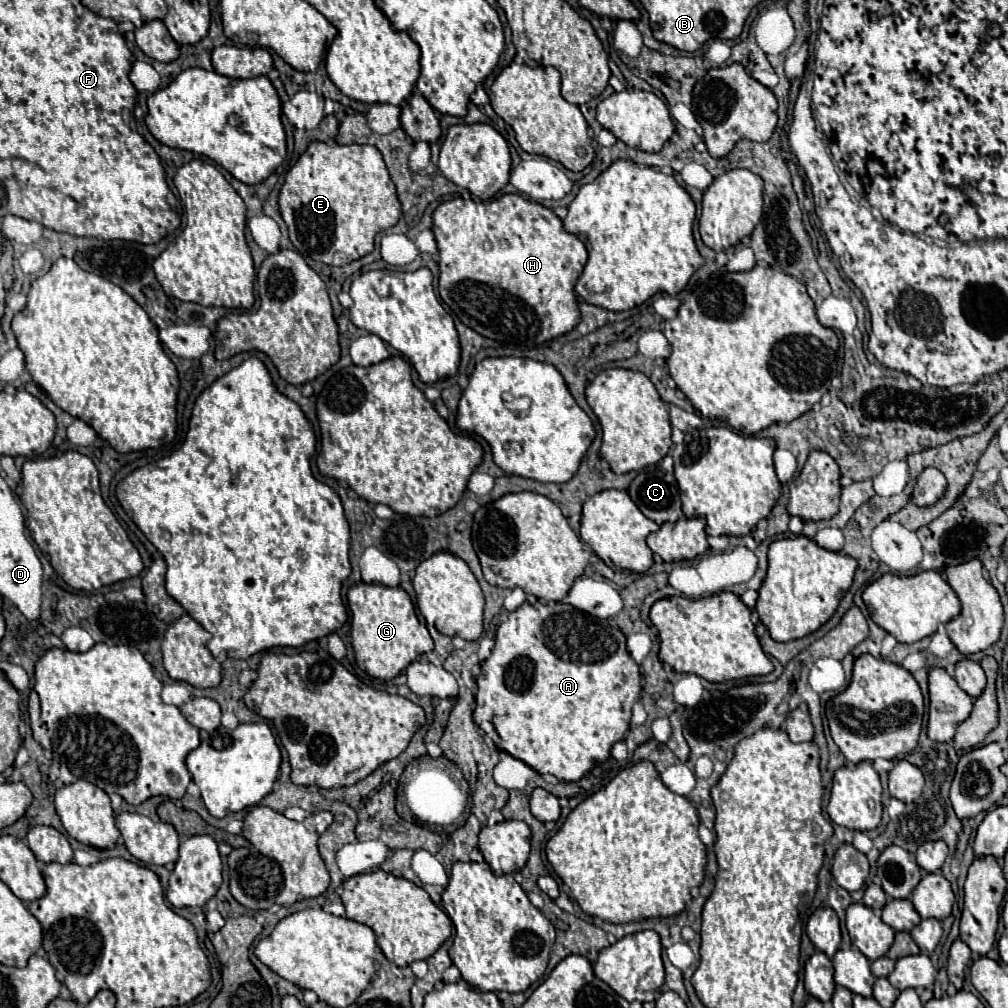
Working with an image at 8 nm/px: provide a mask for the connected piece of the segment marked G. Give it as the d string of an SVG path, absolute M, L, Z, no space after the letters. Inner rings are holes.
M357 584L347 592L347 602L353 614L351 644L357 666L373 678L391 680L401 674L421 654L433 650L433 640L425 626L419 624L409 594L403 588L383 584Z

